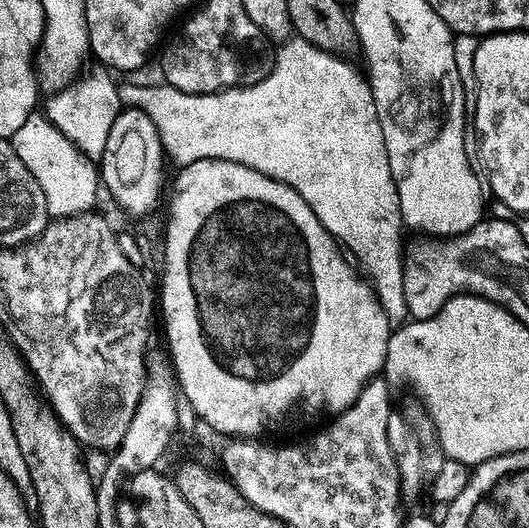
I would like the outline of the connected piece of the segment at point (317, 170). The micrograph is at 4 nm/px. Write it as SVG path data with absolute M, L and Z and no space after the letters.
M292 39L275 50L270 75L256 85L218 93L183 93L167 83L144 85L141 89L129 91L127 104L150 115L160 136L160 146L176 167L189 165L198 159L233 161L298 191L298 195L310 203L314 215L318 215L330 236L368 268L367 276L380 305L388 312L389 322L399 327L409 320L406 295L402 291L406 241L400 238L400 229L405 228L405 223L400 214L396 184L390 175L382 123L378 123L372 87L361 74L360 77L356 74L354 66L344 61L347 60L310 43Z

